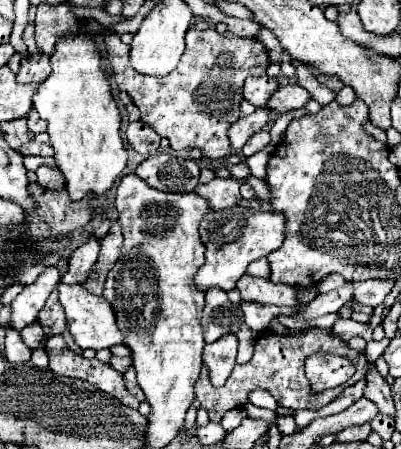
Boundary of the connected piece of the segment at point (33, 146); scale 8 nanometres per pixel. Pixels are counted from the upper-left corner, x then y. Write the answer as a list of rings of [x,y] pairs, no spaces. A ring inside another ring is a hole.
[[[31,140],[29,144],[23,144],[21,148],[17,148],[17,152],[23,156],[53,156],[53,148],[49,144],[39,144],[35,140]]]

